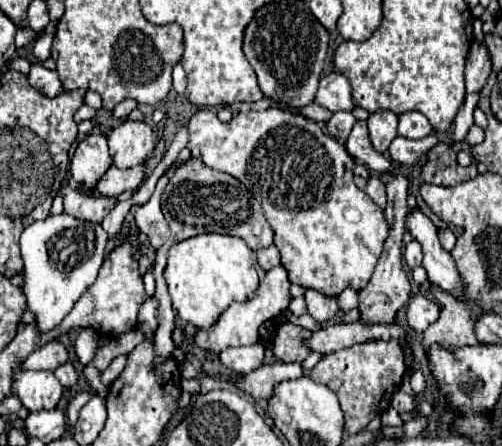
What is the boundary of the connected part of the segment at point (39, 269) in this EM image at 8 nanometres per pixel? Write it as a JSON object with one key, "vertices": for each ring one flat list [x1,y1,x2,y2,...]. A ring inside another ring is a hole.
{"vertices":[[61,213,57,217,47,217,43,221,33,221,29,227,25,227,25,231,21,233,21,257,23,257,21,291,27,299,27,309,35,317,35,325,37,325,39,333,47,333,47,331,55,329,69,315,69,311,79,301,79,297,93,285,93,281,97,279,97,273,99,273,99,267,103,265,105,245,107,245,107,233,103,231,101,225,91,225,83,219,75,219,65,213],[65,229,91,229,95,233,95,249,93,249,93,255,89,259,81,259,81,263,77,267,73,267,73,269,63,267,63,271,59,271,59,267,49,259,47,243]]}

